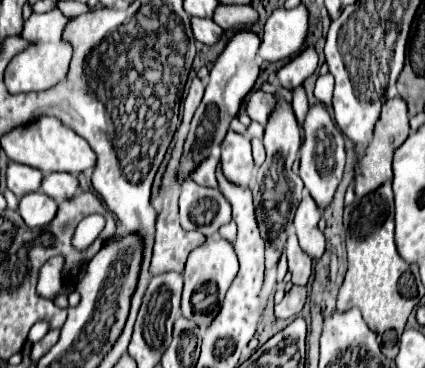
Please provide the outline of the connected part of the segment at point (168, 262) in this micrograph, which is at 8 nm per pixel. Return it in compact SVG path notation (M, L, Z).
M172 176L172 182L164 188L164 204L156 222L156 242L152 252L150 270L154 276L166 272L184 272L188 254L206 242L206 236L196 230L184 230L178 218L178 192L180 182Z

